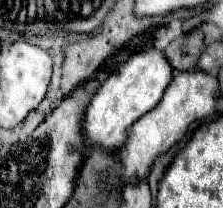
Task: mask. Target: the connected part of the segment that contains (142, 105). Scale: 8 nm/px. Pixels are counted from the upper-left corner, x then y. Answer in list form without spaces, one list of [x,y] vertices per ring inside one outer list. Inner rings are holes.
[[[142,49],[120,65],[94,93],[84,115],[84,135],[92,145],[100,143],[106,149],[120,149],[128,137],[128,129],[148,111],[156,109],[164,91],[172,81],[172,65],[158,49]]]

